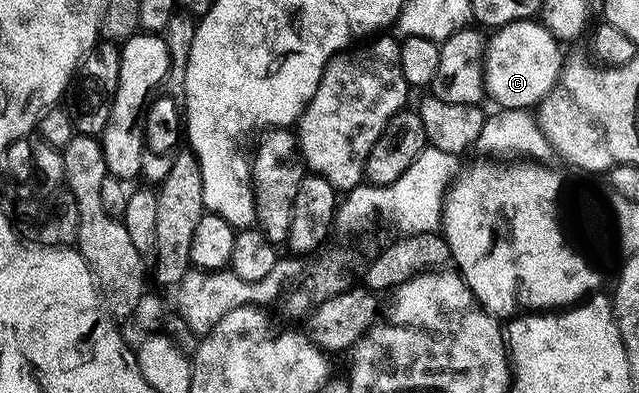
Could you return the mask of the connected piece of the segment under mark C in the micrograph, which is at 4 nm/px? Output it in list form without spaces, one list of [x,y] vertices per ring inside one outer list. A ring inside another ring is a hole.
[[[526,20],[524,22],[516,22],[512,25],[508,25],[507,27],[497,28],[493,32],[492,38],[489,40],[487,49],[486,49],[486,94],[492,100],[495,99],[499,104],[497,105],[503,111],[530,111],[534,108],[537,108],[539,104],[546,99],[548,93],[552,91],[552,89],[557,85],[559,81],[559,77],[562,75],[562,64],[564,62],[564,54],[562,55],[562,51],[564,51],[563,46],[558,42],[558,39],[552,37],[550,33],[548,33],[545,26],[538,22],[537,20]]]

